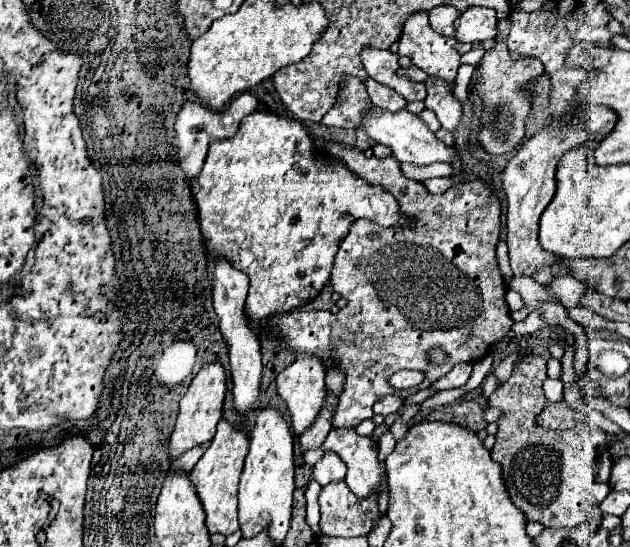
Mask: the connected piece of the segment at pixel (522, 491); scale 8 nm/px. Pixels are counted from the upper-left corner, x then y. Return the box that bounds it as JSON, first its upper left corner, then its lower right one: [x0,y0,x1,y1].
[490,355,594,527]

